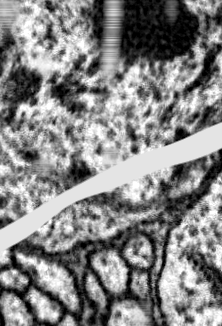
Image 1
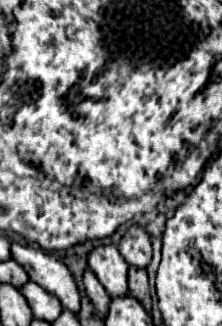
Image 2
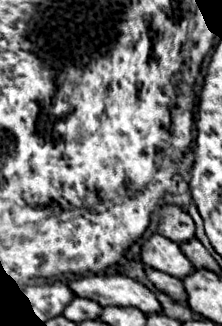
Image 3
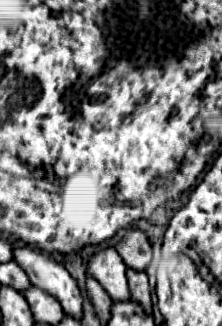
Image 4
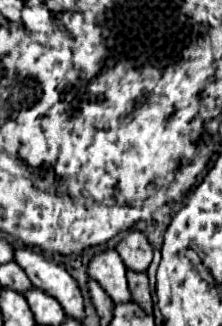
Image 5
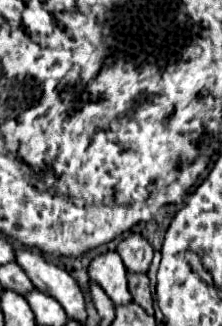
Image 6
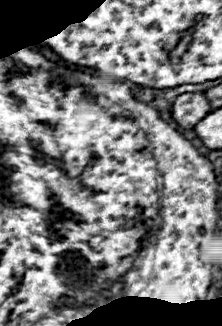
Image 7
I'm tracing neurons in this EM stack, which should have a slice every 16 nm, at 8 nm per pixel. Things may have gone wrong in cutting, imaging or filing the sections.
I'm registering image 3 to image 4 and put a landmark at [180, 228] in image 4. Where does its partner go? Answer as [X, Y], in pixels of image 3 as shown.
[204, 184]

